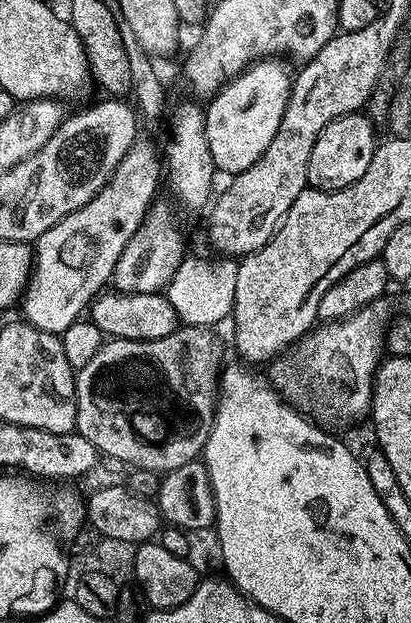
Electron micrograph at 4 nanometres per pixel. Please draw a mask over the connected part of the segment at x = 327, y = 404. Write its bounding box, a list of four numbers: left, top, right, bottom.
[269,300,391,428]

